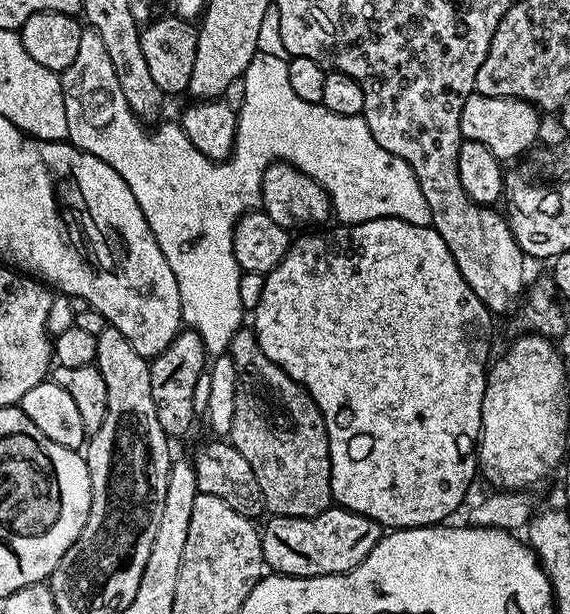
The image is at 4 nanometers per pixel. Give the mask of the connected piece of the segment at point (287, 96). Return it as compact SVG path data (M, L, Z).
M84 31L74 62L70 62L68 69L60 76L66 102L68 140L73 148L81 148L86 154L106 162L120 175L122 182L130 186L134 202L138 202L166 262L170 262L170 270L174 270L183 323L199 334L205 353L212 358L227 353L234 334L245 323L246 309L238 295L241 271L232 253L232 232L241 216L261 207L263 174L269 164L290 162L298 171L323 185L332 200L332 212L339 223L361 224L367 220L377 220L380 216L405 220L414 226L429 226L432 223L430 206L426 206L426 198L422 198L422 186L418 186L414 170L410 170L400 156L390 154L390 150L382 150L382 146L374 142L363 115L343 116L326 110L323 104L302 102L302 98L290 90L288 60L274 58L273 55L257 51L242 78L246 82L246 98L236 117L236 145L227 160L218 161L206 158L206 154L199 152L190 138L186 138L179 123L157 123L153 132L144 129L147 127L134 115L130 106L126 106L122 86L118 86L118 74L114 74L114 66L110 66L110 58L106 55L106 46L96 32Z

